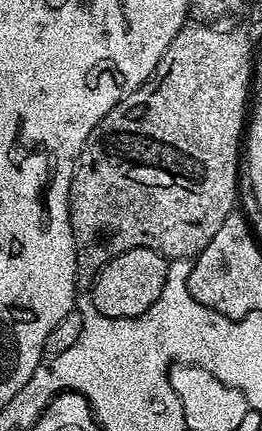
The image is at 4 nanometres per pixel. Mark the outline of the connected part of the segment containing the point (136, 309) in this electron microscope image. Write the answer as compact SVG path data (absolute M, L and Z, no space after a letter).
M135 248L118 254L92 281L90 285L91 306L97 307L102 315L113 320L134 318L145 314L150 306L158 301L162 286L166 286L169 263L168 257L149 248Z

